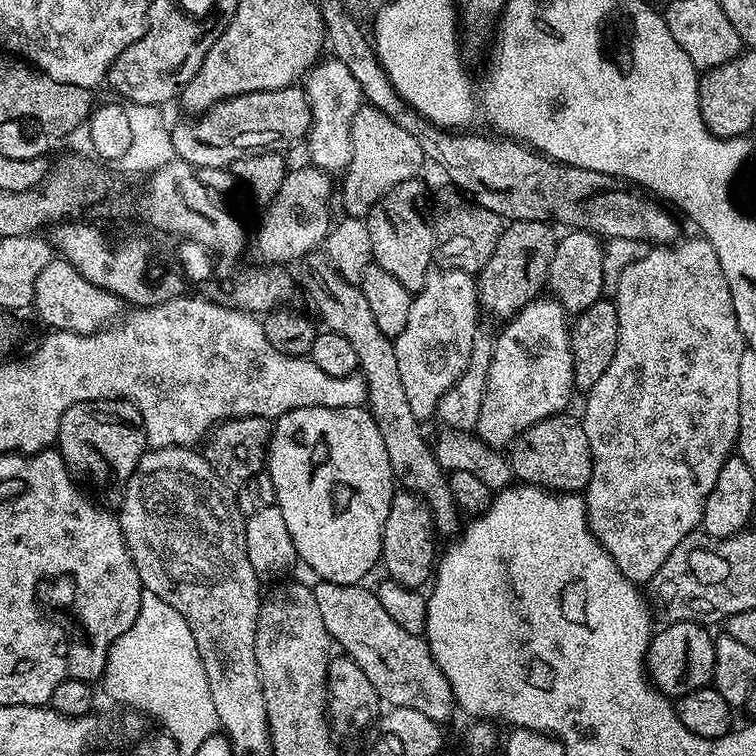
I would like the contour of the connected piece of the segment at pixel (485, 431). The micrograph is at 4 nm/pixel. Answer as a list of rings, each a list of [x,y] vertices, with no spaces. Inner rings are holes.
[[[537,298],[505,324],[508,325],[495,337],[489,376],[486,378],[485,397],[482,398],[481,413],[478,414],[474,429],[481,442],[497,450],[511,445],[512,441],[530,426],[542,422],[548,416],[563,413],[567,409],[564,407],[572,400],[572,392],[574,393],[570,320],[562,305],[551,298]]]

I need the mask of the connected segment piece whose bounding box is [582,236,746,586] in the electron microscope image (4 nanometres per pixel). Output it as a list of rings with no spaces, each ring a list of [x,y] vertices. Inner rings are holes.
[[[701,236],[694,238],[681,238],[671,246],[656,246],[656,256],[652,260],[696,260],[696,316],[692,316],[692,332],[688,332],[688,344],[696,344],[696,364],[692,364],[692,356],[688,356],[688,372],[680,376],[680,372],[668,372],[668,380],[660,380],[660,384],[652,384],[652,380],[632,380],[632,384],[620,384],[620,380],[602,380],[594,382],[594,386],[587,389],[588,402],[584,406],[582,423],[586,430],[586,438],[590,442],[592,454],[592,481],[586,489],[586,503],[588,506],[588,525],[600,543],[610,555],[616,559],[618,570],[626,579],[631,580],[637,586],[644,586],[652,579],[652,575],[660,569],[662,562],[670,558],[670,550],[682,542],[691,532],[701,527],[704,518],[704,507],[710,490],[714,490],[714,482],[718,482],[718,470],[722,470],[725,460],[736,448],[736,439],[740,433],[740,399],[738,398],[738,362],[742,362],[742,354],[746,350],[744,336],[738,326],[738,318],[734,314],[734,302],[728,289],[726,278],[722,274],[722,266],[718,266],[718,254],[714,254],[714,246]],[[636,384],[652,384],[652,388],[636,388]]]

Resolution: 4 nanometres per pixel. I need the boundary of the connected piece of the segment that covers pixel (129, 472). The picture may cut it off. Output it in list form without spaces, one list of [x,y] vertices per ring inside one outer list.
[[[87,400],[72,404],[62,414],[62,422],[58,426],[55,447],[60,457],[68,463],[73,473],[85,472],[96,484],[105,484],[108,488],[119,489],[128,483],[134,474],[138,462],[144,457],[149,447],[146,430],[142,422],[142,414],[128,400]]]

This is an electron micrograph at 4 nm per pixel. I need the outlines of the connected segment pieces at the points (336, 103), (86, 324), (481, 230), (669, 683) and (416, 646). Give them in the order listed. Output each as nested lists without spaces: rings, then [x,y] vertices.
[[[324,58],[308,69],[302,87],[310,102],[312,115],[312,124],[306,137],[311,163],[329,174],[343,173],[352,157],[350,126],[354,114],[362,106],[358,82],[354,82],[350,70],[346,70],[344,63],[338,62],[335,58]]]
[[[53,258],[38,274],[38,282],[31,307],[49,325],[49,329],[57,332],[77,332],[83,336],[89,336],[92,332],[99,332],[105,326],[119,321],[122,316],[122,301],[120,297],[94,286],[94,282],[86,282],[78,270],[69,260]]]
[[[452,186],[435,189],[430,200],[430,223],[434,234],[434,260],[441,269],[457,268],[459,272],[478,274],[490,262],[494,246],[502,231],[502,217],[486,210],[475,200]]]
[[[672,620],[653,635],[648,643],[646,671],[659,692],[669,698],[679,698],[712,684],[716,642],[713,633],[708,632],[711,631],[705,625],[692,620]]]
[[[320,580],[312,588],[322,610],[322,622],[329,637],[345,648],[346,656],[362,668],[371,686],[377,690],[381,701],[392,708],[409,707],[420,710],[426,717],[444,722],[454,712],[454,701],[450,684],[438,670],[423,635],[415,636],[402,630],[378,602],[371,587],[359,584],[338,584],[334,580]]]

